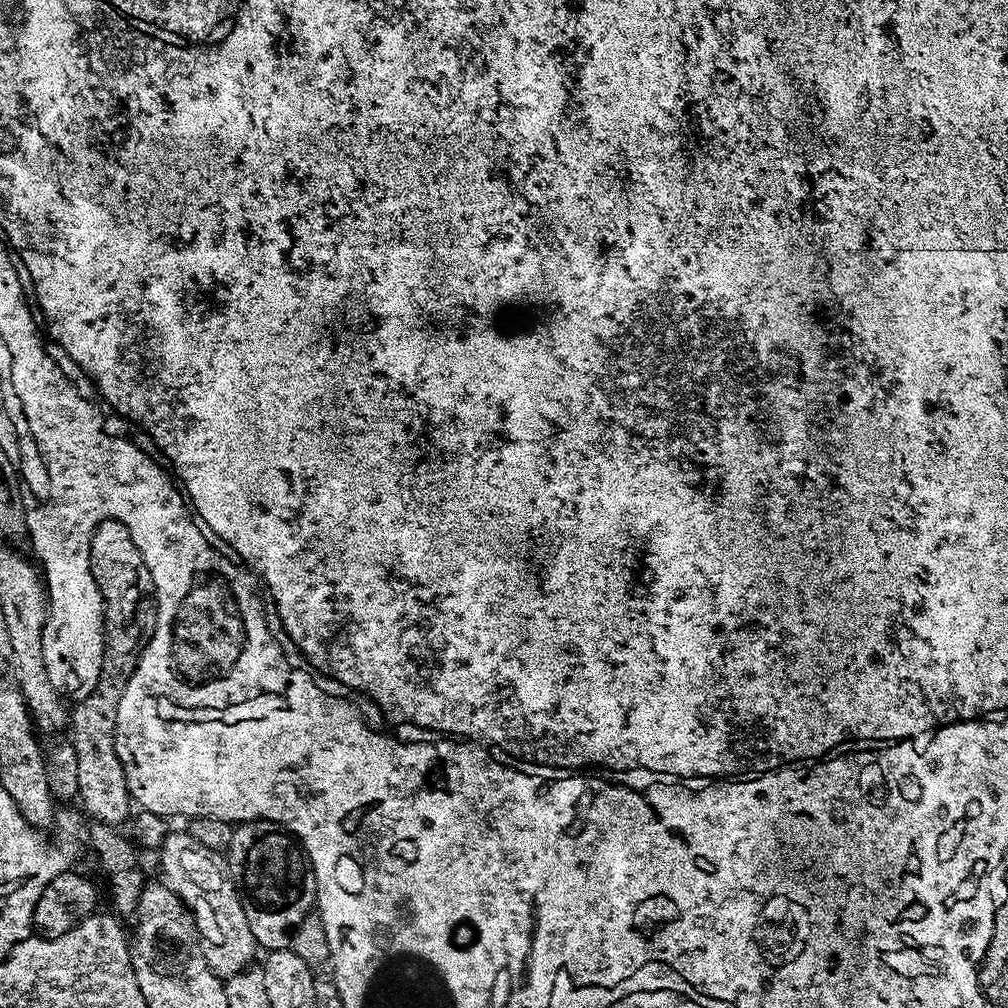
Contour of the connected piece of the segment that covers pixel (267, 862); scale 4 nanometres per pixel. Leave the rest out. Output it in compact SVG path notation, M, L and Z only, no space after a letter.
M246 820L235 825L226 863L236 881L236 891L250 922L250 934L254 934L257 945L268 952L287 949L292 943L293 930L313 911L316 902L316 875L307 852L280 825L270 820Z

